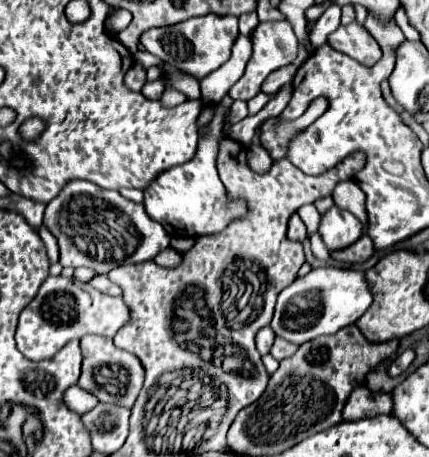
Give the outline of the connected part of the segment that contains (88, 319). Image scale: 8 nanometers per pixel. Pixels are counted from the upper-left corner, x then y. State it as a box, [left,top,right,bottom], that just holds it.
[16,277,128,361]

